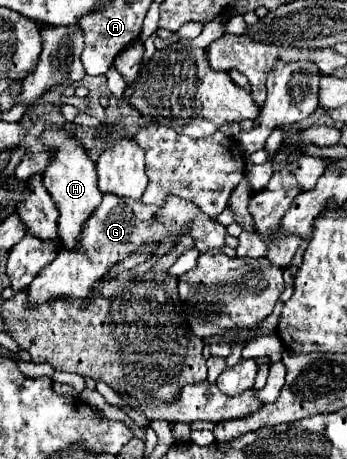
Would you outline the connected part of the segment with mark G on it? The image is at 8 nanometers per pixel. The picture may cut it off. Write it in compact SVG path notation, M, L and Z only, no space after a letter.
M104 195L102 205L94 211L94 215L86 221L78 247L74 251L68 249L60 249L58 257L44 267L42 275L38 275L32 285L28 287L28 305L30 307L38 307L42 303L48 301L56 301L56 299L86 299L90 295L90 291L94 289L94 285L108 273L110 267L114 267L116 263L124 261L126 257L130 257L132 253L150 253L150 257L158 255L164 241L170 239L172 247L170 251L178 245L180 235L188 235L194 239L194 249L198 251L208 251L208 249L216 249L220 251L224 245L224 237L226 237L226 227L220 225L218 221L212 221L212 217L208 217L206 213L202 213L192 201L180 199L180 197L168 197L164 207L156 207L156 205L144 205L142 201L134 201L134 199L126 199L126 197L116 197L116 195Z

